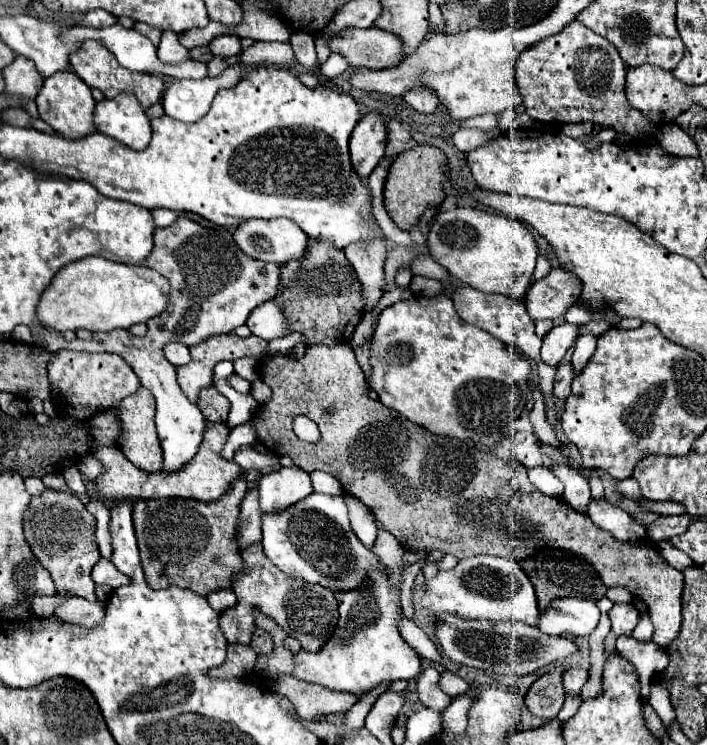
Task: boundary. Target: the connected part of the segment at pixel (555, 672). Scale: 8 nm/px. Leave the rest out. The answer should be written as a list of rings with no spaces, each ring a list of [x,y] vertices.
[[[553,666],[549,672],[545,672],[539,680],[535,680],[525,694],[525,704],[531,714],[553,720],[561,706],[563,706],[563,686],[561,686],[561,674],[565,672],[565,666]]]

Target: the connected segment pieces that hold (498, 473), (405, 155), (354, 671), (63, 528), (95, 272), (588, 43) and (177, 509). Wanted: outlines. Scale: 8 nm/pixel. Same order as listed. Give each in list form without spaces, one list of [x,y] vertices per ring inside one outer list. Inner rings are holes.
[[[315,344],[307,348],[301,360],[295,360],[291,356],[269,356],[267,360],[261,362],[259,376],[273,390],[273,398],[263,408],[257,408],[251,420],[257,432],[257,440],[277,456],[287,454],[305,472],[323,470],[335,476],[347,494],[359,498],[365,506],[371,508],[371,512],[379,518],[381,526],[387,532],[391,532],[405,550],[419,550],[419,548],[443,550],[447,554],[457,556],[459,560],[475,554],[493,554],[521,562],[523,558],[531,556],[535,550],[545,546],[565,548],[591,562],[607,588],[621,586],[647,604],[655,628],[651,642],[665,648],[679,634],[683,574],[667,564],[667,560],[661,556],[655,544],[651,546],[649,540],[645,538],[633,542],[617,540],[607,530],[593,524],[593,520],[587,514],[569,508],[565,500],[549,498],[537,492],[529,484],[527,472],[519,462],[513,460],[513,470],[511,470],[511,464],[497,458],[495,454],[467,446],[457,438],[433,434],[417,426],[415,422],[409,422],[407,418],[403,418],[403,414],[397,414],[387,406],[383,406],[381,402],[371,400],[367,396],[367,384],[363,372],[349,344],[337,344],[337,346]],[[297,414],[309,416],[319,426],[321,438],[317,440],[317,444],[301,442],[295,436],[293,418]],[[519,476],[521,476],[519,490],[513,492],[513,498],[503,498],[501,488],[497,484],[491,484],[497,478],[511,480]]]
[[[419,144],[411,150],[401,152],[393,160],[389,176],[385,180],[385,208],[399,228],[409,230],[415,224],[425,226],[433,220],[437,208],[445,200],[445,190],[443,190],[443,184],[447,180],[447,170],[443,168],[445,162],[447,162],[445,152],[431,144]]]
[[[387,572],[377,576],[373,582],[365,582],[359,590],[337,592],[335,596],[341,614],[335,636],[331,636],[329,642],[325,642],[325,648],[317,652],[301,650],[295,656],[295,670],[291,676],[355,696],[363,696],[383,682],[418,678],[421,673],[421,658],[397,630],[399,596],[391,590]]]
[[[45,490],[43,494],[33,496],[31,506],[25,512],[25,538],[33,554],[49,570],[55,582],[55,594],[97,602],[95,582],[91,578],[91,570],[101,558],[95,542],[95,516],[89,514],[75,494]]]
[[[89,256],[85,260],[67,264],[59,270],[59,274],[53,278],[51,286],[41,296],[37,316],[41,322],[45,322],[47,326],[53,326],[55,330],[61,330],[61,332],[77,330],[77,328],[85,328],[91,332],[109,332],[109,330],[117,330],[117,328],[129,330],[135,324],[147,324],[149,318],[157,318],[159,314],[163,314],[165,306],[169,304],[169,294],[171,294],[169,280],[147,266],[129,266],[129,264],[105,260],[101,256]]]
[[[573,20],[559,34],[553,34],[537,42],[535,46],[527,48],[525,52],[521,52],[521,56],[515,62],[515,78],[519,92],[523,96],[525,112],[537,122],[545,124],[593,122],[599,128],[611,126],[615,134],[631,134],[631,136],[639,136],[643,132],[653,130],[651,122],[639,110],[635,110],[625,98],[625,62],[617,54],[615,46],[577,20]]]
[[[237,478],[221,500],[209,504],[183,498],[135,502],[133,526],[141,552],[141,566],[151,588],[179,586],[199,596],[207,596],[215,590],[231,590],[233,576],[245,572],[235,538],[239,506],[247,494],[245,482],[245,478]]]

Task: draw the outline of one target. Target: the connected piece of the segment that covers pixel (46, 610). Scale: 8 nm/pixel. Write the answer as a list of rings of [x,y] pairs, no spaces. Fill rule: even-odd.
[[[45,596],[45,598],[33,598],[31,608],[33,608],[33,612],[35,612],[37,616],[45,616],[45,618],[49,618],[49,616],[53,616],[55,608],[57,608],[59,604],[63,604],[63,602],[65,602],[65,598],[63,598],[63,596]]]

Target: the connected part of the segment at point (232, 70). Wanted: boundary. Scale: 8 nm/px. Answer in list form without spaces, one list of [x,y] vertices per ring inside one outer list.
[[[231,64],[217,78],[175,80],[161,100],[165,114],[181,122],[197,122],[205,112],[209,112],[217,90],[233,88],[241,76],[239,64]]]

